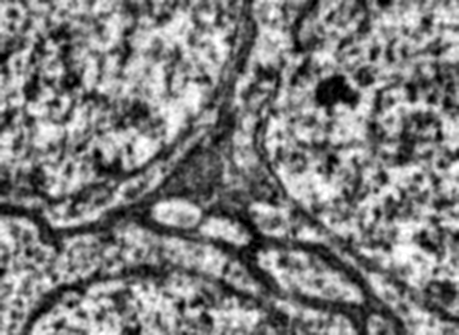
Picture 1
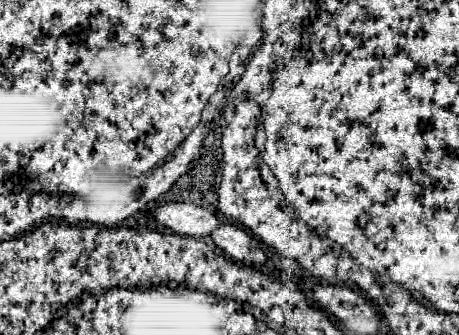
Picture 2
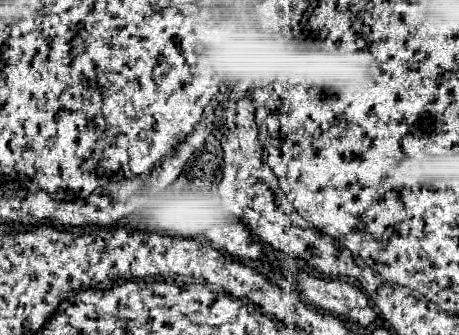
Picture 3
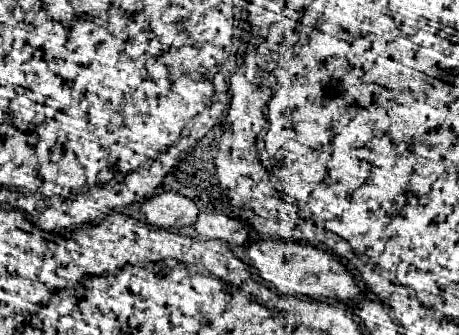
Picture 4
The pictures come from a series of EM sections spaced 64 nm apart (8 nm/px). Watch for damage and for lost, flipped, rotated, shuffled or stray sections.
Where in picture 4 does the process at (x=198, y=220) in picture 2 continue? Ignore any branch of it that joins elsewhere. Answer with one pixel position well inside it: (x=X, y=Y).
(x=167, y=210)

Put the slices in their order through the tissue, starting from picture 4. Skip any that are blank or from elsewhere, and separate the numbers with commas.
4, 1, 3, 2

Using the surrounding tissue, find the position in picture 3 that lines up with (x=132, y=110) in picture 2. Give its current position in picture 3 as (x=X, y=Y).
(x=132, y=110)

